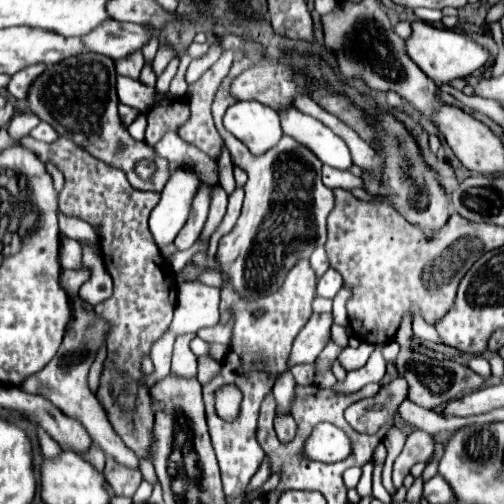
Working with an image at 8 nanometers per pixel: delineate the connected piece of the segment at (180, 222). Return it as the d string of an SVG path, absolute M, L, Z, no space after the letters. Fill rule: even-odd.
M190 168L176 172L176 176L172 176L164 186L162 198L150 214L150 232L160 250L170 246L186 224L198 188L200 178Z

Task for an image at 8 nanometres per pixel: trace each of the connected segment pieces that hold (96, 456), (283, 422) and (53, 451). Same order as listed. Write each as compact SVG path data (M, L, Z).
M92 446L90 450L88 450L88 456L84 456L90 464L96 464L96 469L103 472L106 462L106 456L104 452L100 448L96 448L96 446Z
M276 414L274 418L274 428L276 428L276 434L278 434L278 440L280 442L292 442L294 436L296 436L296 422L290 414Z
M42 427L37 428L38 436L40 436L40 446L42 446L42 452L46 458L56 458L58 454L62 454L60 446L46 434L45 430L42 430Z

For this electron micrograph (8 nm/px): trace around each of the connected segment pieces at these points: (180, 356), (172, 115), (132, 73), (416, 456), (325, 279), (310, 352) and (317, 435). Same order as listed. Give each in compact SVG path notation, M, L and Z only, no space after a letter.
M182 334L176 338L176 344L174 344L174 356L172 356L172 370L180 376L196 376L196 366L198 366L198 360L196 356L192 354L192 350L188 348L190 340L194 338L196 334Z
M174 100L168 108L156 108L146 114L148 126L146 126L146 142L156 144L164 132L178 130L184 120L188 120L188 104L182 100Z
M128 56L128 60L116 60L116 72L124 74L128 78L138 78L144 66L142 56Z
M416 430L416 432L412 432L408 436L402 454L394 462L394 478L392 478L392 482L394 482L396 490L400 490L402 480L408 474L410 466L416 464L416 462L426 462L428 456L432 454L432 450L434 450L434 442L432 442L430 434L426 434L422 430Z
M328 268L328 272L318 280L318 296L332 300L342 288L342 284L342 276L334 268Z
M314 314L308 324L300 330L292 348L292 366L302 362L314 362L330 338L332 316Z
M318 424L306 442L306 456L322 462L340 462L350 454L350 438L332 424Z

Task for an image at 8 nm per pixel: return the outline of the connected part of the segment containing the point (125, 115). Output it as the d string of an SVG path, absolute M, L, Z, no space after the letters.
M124 104L118 106L118 112L120 112L120 120L122 120L124 128L128 128L140 116L140 112L136 108L130 108L130 106L124 106Z

